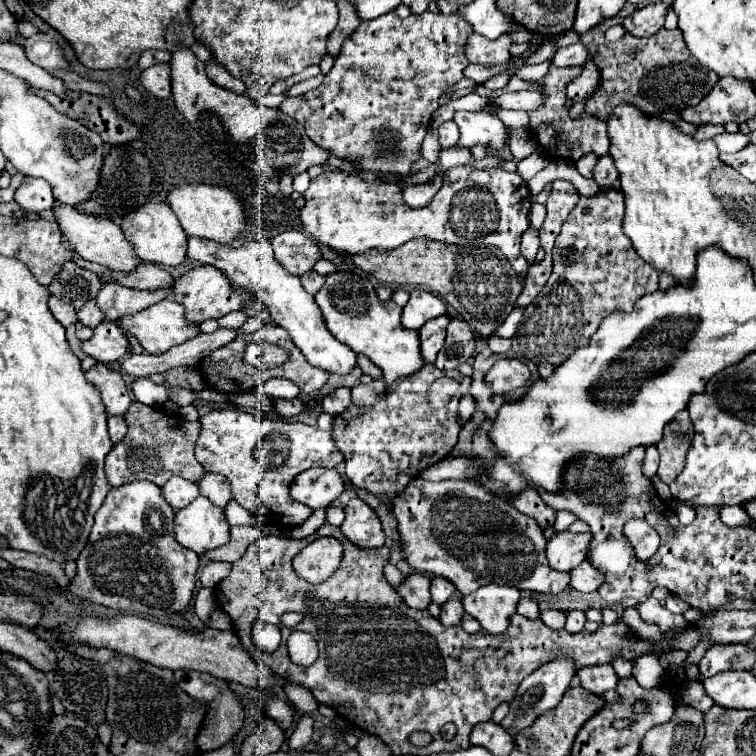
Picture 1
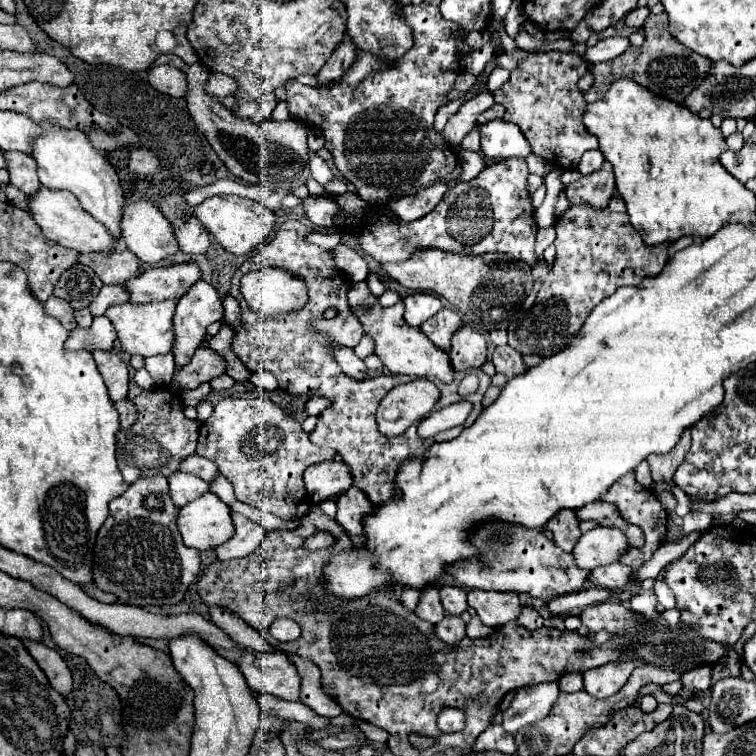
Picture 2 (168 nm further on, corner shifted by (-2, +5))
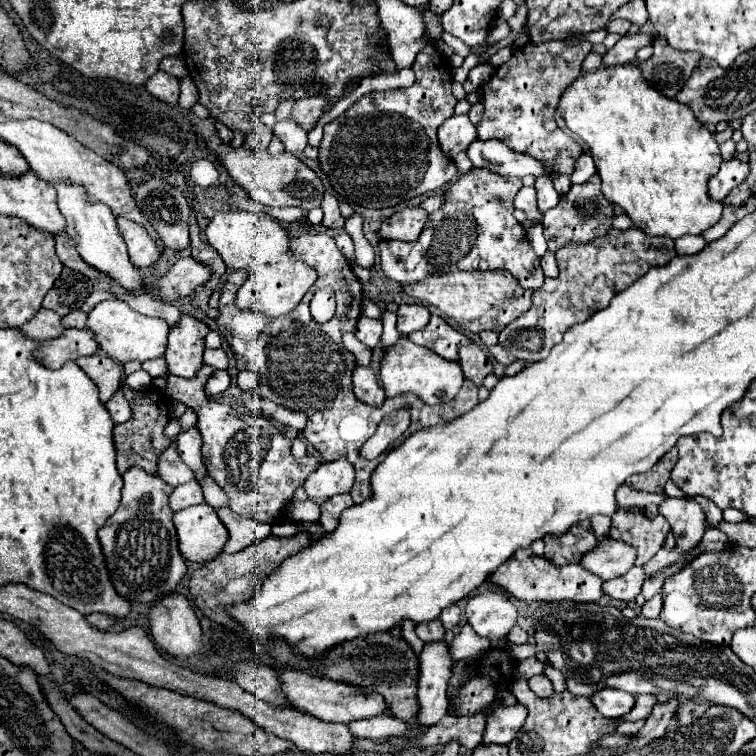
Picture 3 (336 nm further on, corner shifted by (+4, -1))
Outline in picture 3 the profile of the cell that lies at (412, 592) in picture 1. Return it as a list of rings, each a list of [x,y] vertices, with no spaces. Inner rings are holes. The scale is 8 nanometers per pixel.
[[[429,620],[429,622],[419,622],[415,632],[423,642],[433,642],[433,640],[441,640],[443,638],[445,628],[443,628],[441,620]]]

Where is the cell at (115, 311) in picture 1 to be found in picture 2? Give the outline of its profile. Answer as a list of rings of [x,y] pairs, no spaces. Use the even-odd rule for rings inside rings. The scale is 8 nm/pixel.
[[[193,262],[175,264],[175,266],[159,266],[141,272],[131,278],[125,286],[131,294],[131,302],[163,302],[163,300],[179,300],[191,284],[201,280],[201,268]]]

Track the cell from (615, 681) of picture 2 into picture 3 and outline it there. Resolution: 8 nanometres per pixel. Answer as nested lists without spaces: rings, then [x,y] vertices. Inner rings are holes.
[[[603,688],[601,692],[595,692],[591,696],[593,706],[607,718],[617,718],[627,714],[633,704],[635,698],[629,692],[621,692],[621,690],[613,690],[613,688]]]

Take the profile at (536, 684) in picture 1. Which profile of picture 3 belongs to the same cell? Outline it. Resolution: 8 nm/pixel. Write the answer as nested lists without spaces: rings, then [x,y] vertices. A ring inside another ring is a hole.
[[[515,704],[515,706],[499,706],[489,718],[487,718],[487,728],[483,742],[485,744],[509,744],[517,730],[527,720],[527,706]]]

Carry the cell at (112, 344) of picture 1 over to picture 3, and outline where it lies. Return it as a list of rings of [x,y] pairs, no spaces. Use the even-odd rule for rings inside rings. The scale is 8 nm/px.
[[[69,328],[57,340],[43,342],[43,346],[37,350],[37,358],[47,368],[61,368],[61,364],[65,364],[67,360],[77,360],[79,356],[95,354],[97,348],[99,348],[99,344],[91,330]]]

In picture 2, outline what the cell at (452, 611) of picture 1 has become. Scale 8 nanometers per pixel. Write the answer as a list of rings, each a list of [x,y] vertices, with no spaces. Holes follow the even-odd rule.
[[[445,616],[439,624],[435,624],[435,636],[455,650],[465,636],[465,622],[459,616]]]

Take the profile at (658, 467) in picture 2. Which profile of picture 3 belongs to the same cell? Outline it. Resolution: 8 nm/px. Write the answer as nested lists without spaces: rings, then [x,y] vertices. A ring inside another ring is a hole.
[[[673,448],[673,452],[667,452],[661,458],[661,464],[657,464],[657,468],[653,468],[649,472],[643,472],[643,474],[629,476],[627,484],[633,486],[633,488],[637,488],[637,490],[647,490],[647,492],[661,494],[665,482],[669,480],[669,474],[671,474],[675,462],[677,462],[677,450]]]

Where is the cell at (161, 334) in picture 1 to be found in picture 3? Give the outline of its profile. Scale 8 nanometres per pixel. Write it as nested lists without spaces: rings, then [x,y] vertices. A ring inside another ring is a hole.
[[[107,300],[101,302],[93,308],[93,312],[89,314],[89,330],[95,332],[95,338],[99,342],[99,346],[103,348],[103,352],[107,352],[107,356],[111,356],[117,362],[129,362],[129,360],[151,360],[151,358],[161,358],[165,354],[167,348],[167,332],[169,326],[163,318],[151,318],[151,316],[143,316],[135,310],[131,310],[125,302],[121,300]]]

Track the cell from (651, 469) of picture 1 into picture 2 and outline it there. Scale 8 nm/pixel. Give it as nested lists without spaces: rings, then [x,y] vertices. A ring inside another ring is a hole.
[[[643,462],[643,464],[639,464],[637,466],[637,470],[635,470],[635,480],[637,480],[637,484],[641,484],[643,488],[653,488],[653,480],[651,480],[651,474],[649,474],[649,466],[647,466],[647,462]]]

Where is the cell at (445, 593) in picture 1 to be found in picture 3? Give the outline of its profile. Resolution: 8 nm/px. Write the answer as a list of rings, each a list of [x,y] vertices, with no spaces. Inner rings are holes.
[[[451,604],[449,608],[445,608],[443,612],[441,612],[441,616],[439,616],[439,620],[443,622],[443,626],[447,628],[447,630],[453,630],[457,624],[459,624],[459,606],[457,604]]]

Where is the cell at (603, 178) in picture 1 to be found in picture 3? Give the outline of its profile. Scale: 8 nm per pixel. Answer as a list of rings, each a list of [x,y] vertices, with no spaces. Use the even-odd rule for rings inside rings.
[[[595,174],[585,184],[571,186],[571,190],[561,196],[559,204],[543,216],[547,248],[555,252],[561,244],[589,242],[597,236],[603,236],[611,228],[611,218],[613,218],[613,204],[601,194],[601,178],[599,174]]]

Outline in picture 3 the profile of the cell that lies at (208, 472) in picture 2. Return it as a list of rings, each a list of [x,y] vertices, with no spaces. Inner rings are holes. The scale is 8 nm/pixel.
[[[171,446],[169,450],[165,450],[161,454],[159,466],[157,466],[157,476],[171,486],[179,486],[179,484],[185,484],[195,478],[191,468],[179,458],[179,452],[175,446]]]

